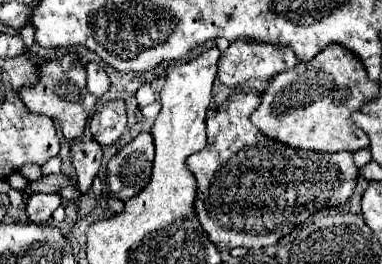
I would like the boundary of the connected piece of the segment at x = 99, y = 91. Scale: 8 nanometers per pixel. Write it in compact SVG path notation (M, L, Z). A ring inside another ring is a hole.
M88 62L84 68L88 72L88 90L100 98L110 88L110 78L106 70L98 62Z

